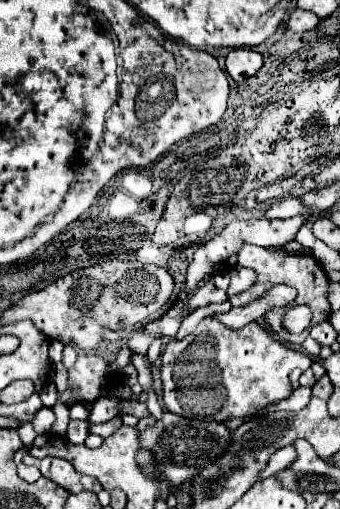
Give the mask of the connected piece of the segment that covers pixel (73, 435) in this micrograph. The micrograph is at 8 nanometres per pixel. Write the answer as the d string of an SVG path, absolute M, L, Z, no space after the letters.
M71 419L69 421L69 427L67 427L67 439L71 443L83 443L89 435L89 421L77 421L77 419Z

